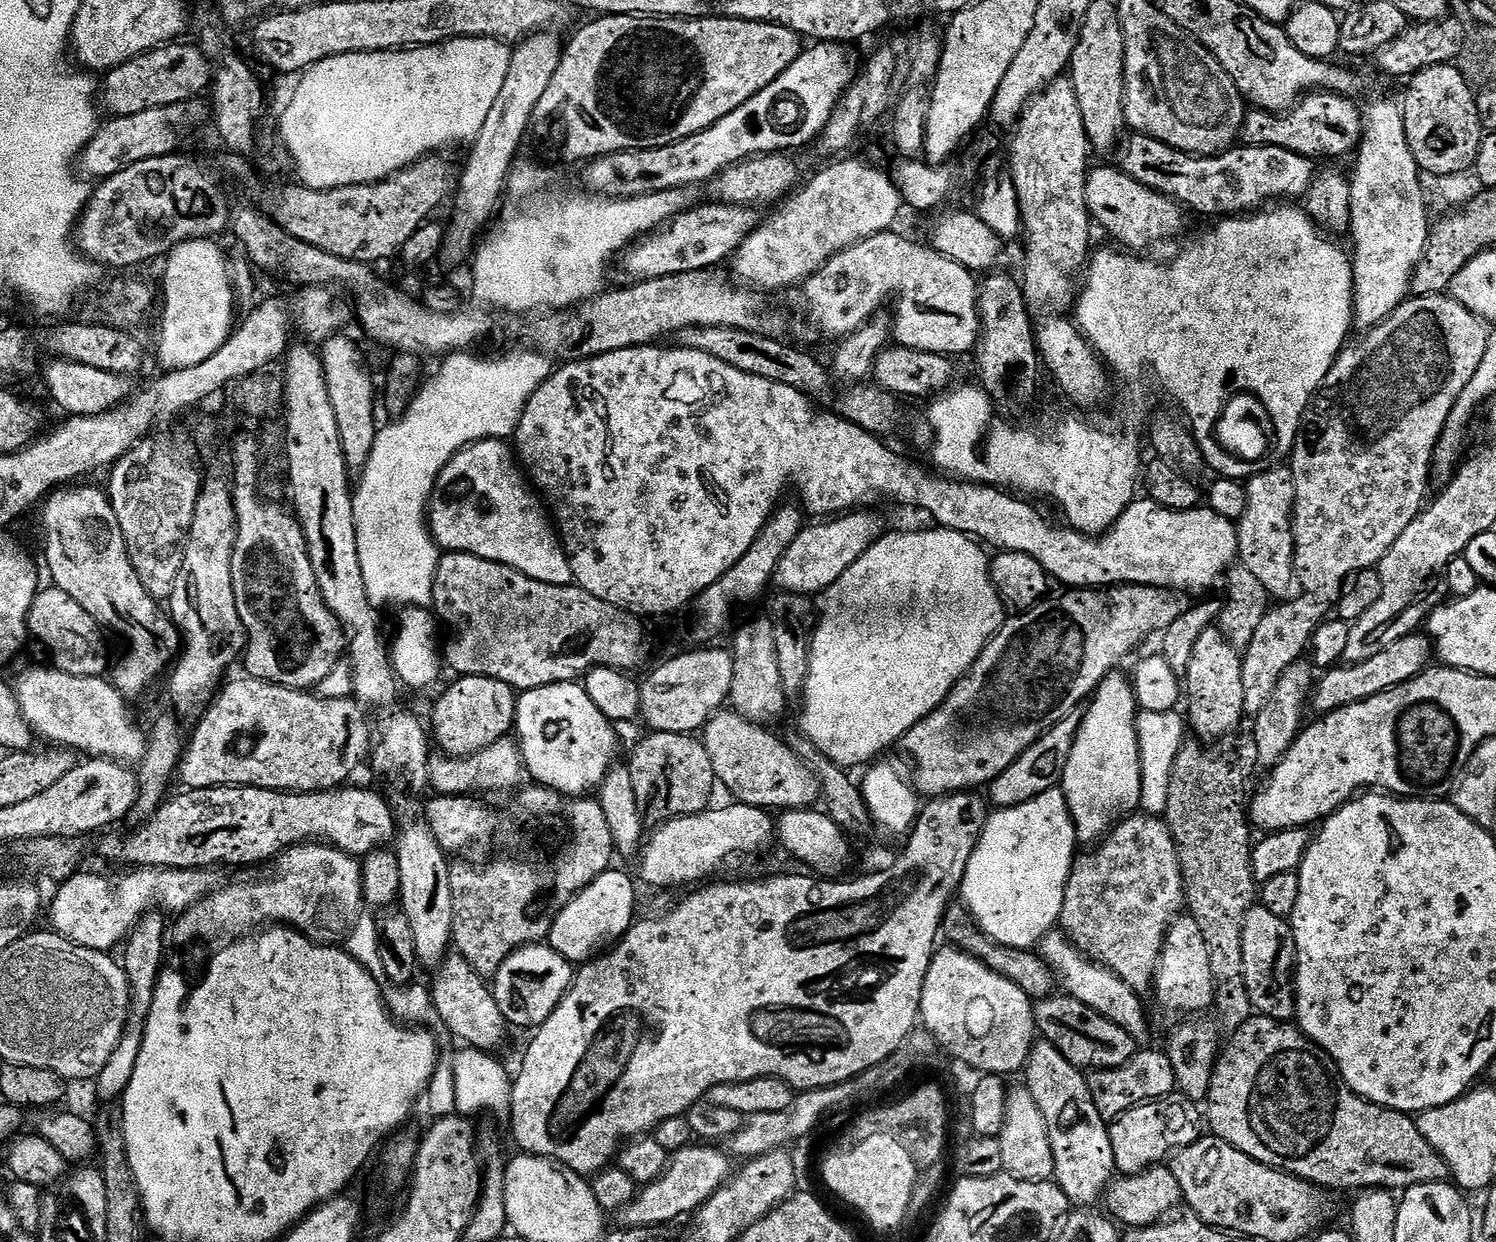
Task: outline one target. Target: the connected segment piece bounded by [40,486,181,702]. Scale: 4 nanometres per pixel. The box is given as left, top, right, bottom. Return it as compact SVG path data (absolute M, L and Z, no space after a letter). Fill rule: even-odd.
M64 486L53 491L43 501L44 513L40 516L40 524L44 527L44 560L48 563L48 572L52 575L51 583L60 588L86 614L96 619L105 633L116 635L120 643L120 653L110 668L110 682L119 690L125 701L133 702L143 692L152 688L152 683L169 671L181 643L181 635L171 619L162 611L161 605L142 586L138 574L128 557L126 538L122 538L122 526L118 526L118 514L114 514L114 506L108 501L107 491L100 488L76 488L80 486Z

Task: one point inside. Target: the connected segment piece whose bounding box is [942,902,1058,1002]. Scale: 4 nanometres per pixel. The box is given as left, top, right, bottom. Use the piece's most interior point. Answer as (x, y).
(1027, 969)

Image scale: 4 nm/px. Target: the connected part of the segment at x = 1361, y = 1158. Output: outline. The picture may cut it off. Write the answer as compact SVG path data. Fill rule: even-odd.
M1254 1014L1241 1028L1235 1029L1231 1036L1232 1041L1229 1044L1227 1041L1223 1045L1222 1055L1216 1061L1214 1092L1215 1095L1232 1096L1232 1100L1209 1099L1207 1101L1209 1104L1208 1112L1206 1108L1206 1124L1207 1127L1208 1124L1212 1127L1209 1128L1211 1135L1230 1142L1230 1146L1242 1150L1242 1154L1246 1154L1258 1162L1269 1164L1271 1168L1279 1168L1281 1172L1289 1172L1291 1176L1296 1176L1299 1180L1308 1180L1311 1184L1319 1184L1325 1190L1333 1190L1332 1188L1356 1188L1355 1190L1397 1190L1396 1188L1400 1188L1399 1190L1407 1190L1419 1184L1438 1184L1449 1179L1450 1173L1446 1162L1434 1150L1434 1146L1430 1146L1426 1142L1426 1138L1422 1138L1415 1119L1409 1113L1372 1104L1369 1100L1362 1099L1358 1093L1352 1092L1350 1086L1342 1078L1338 1066L1333 1064L1331 1058L1326 1054L1326 1050L1322 1050L1310 1037L1305 1036L1295 1023Z

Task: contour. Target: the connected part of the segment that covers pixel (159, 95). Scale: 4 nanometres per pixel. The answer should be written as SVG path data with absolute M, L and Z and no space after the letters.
M173 42L136 56L117 68L108 69L102 80L102 108L109 117L142 114L142 110L187 104L209 91L213 65L195 43Z

